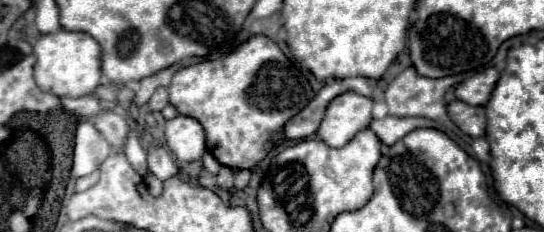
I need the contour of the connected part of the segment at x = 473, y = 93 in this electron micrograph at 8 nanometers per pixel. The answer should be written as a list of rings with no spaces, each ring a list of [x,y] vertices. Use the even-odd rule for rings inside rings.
[[[487,67],[475,73],[473,77],[465,79],[463,83],[459,83],[455,89],[455,97],[469,105],[485,105],[489,101],[489,95],[497,79],[499,79],[499,71],[495,67]]]

